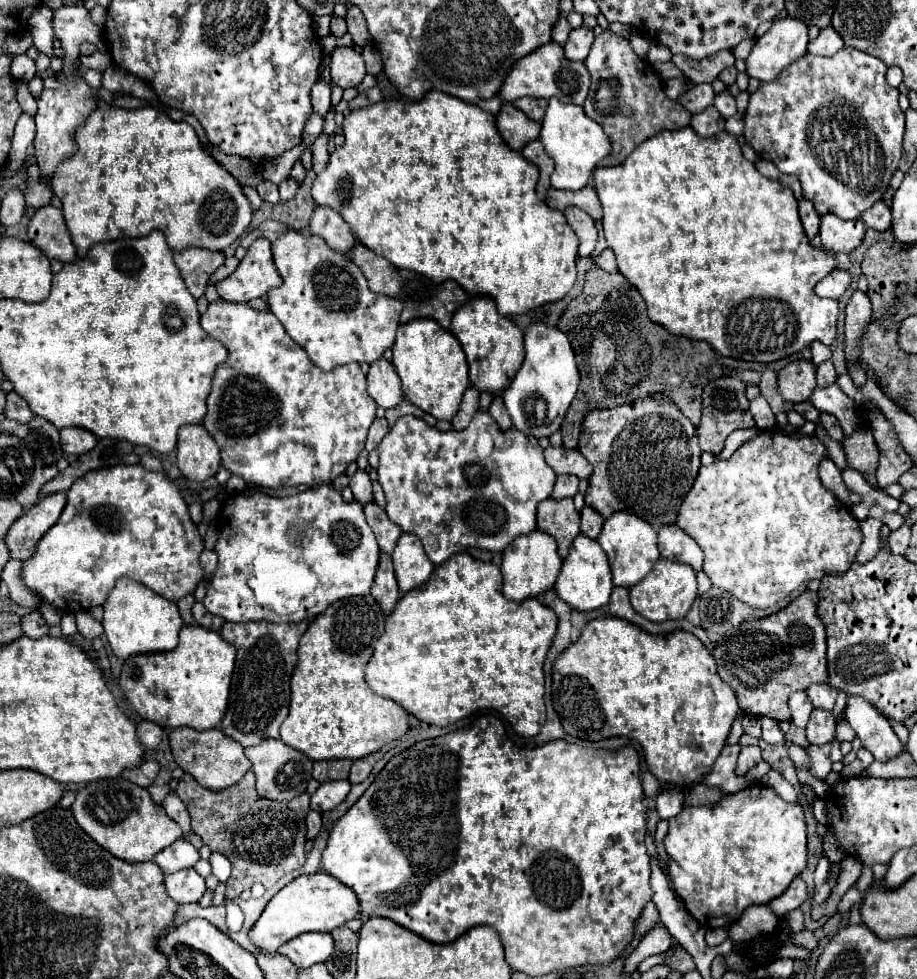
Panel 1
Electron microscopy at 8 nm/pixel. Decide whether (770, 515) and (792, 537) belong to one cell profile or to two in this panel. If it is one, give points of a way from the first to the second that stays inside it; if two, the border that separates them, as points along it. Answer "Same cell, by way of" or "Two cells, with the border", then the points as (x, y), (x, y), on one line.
Same cell, by way of (781, 526)

